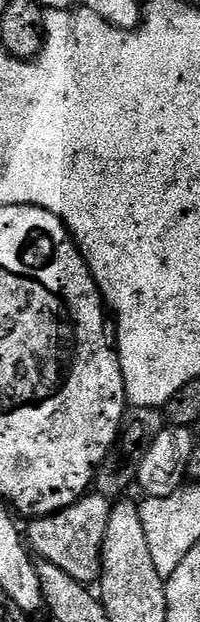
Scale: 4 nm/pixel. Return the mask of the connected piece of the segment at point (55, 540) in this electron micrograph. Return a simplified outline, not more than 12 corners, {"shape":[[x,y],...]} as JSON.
{"shape":[[94,492],[26,523],[44,562],[91,584],[112,503]]}

